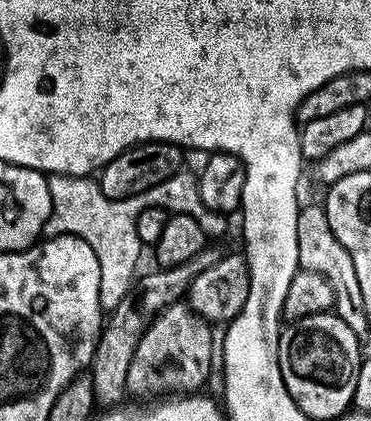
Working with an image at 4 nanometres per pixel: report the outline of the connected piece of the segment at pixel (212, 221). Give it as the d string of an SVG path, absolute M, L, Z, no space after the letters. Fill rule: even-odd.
M194 170L179 171L173 177L161 181L161 185L153 185L145 193L124 199L105 197L98 182L91 177L51 175L47 184L53 197L53 209L49 213L49 221L45 221L43 235L76 235L81 237L81 241L89 241L89 249L97 253L97 262L101 264L101 305L107 313L121 305L121 300L125 298L125 293L129 293L140 270L141 244L137 237L137 217L141 217L145 209L160 207L168 213L191 215L209 237L228 234L229 231L228 216L224 212L209 209L209 205L201 201L199 180Z

